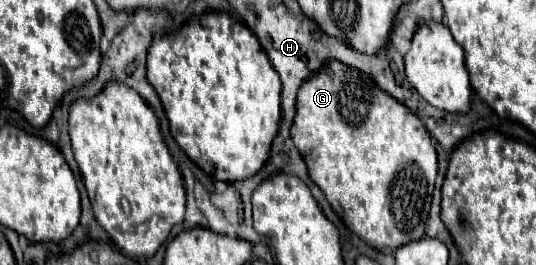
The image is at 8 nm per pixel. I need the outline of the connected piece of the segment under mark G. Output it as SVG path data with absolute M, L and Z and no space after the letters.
M329 59L299 87L297 115L291 125L291 139L299 147L309 177L321 187L329 205L345 225L371 247L397 249L425 235L429 205L437 177L437 151L425 125L403 103L383 93L363 71L337 59Z

